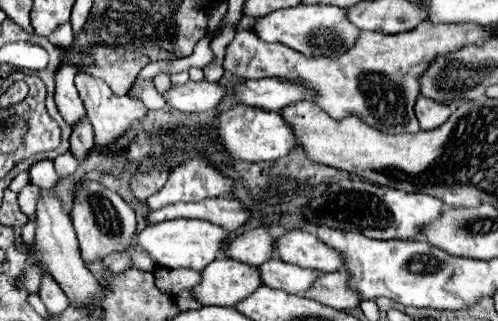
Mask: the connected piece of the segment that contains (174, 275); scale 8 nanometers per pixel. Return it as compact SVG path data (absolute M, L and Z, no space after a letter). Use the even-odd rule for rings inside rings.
M188 268L164 270L162 280L156 280L156 286L162 288L164 292L176 296L184 288L194 288L194 284L198 284L200 278L202 278L200 272L194 272L194 270L188 270Z

